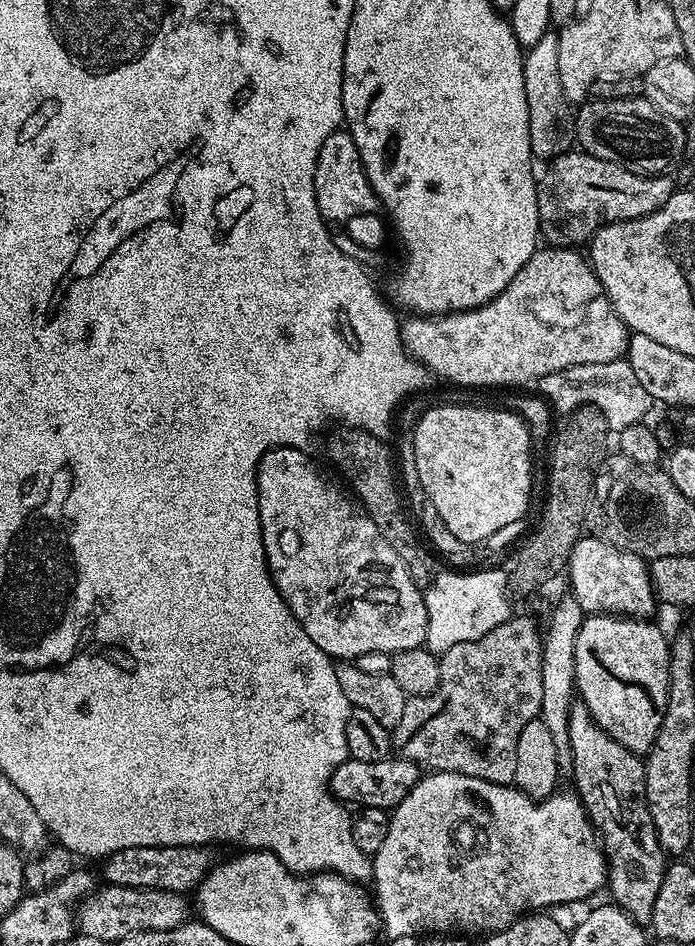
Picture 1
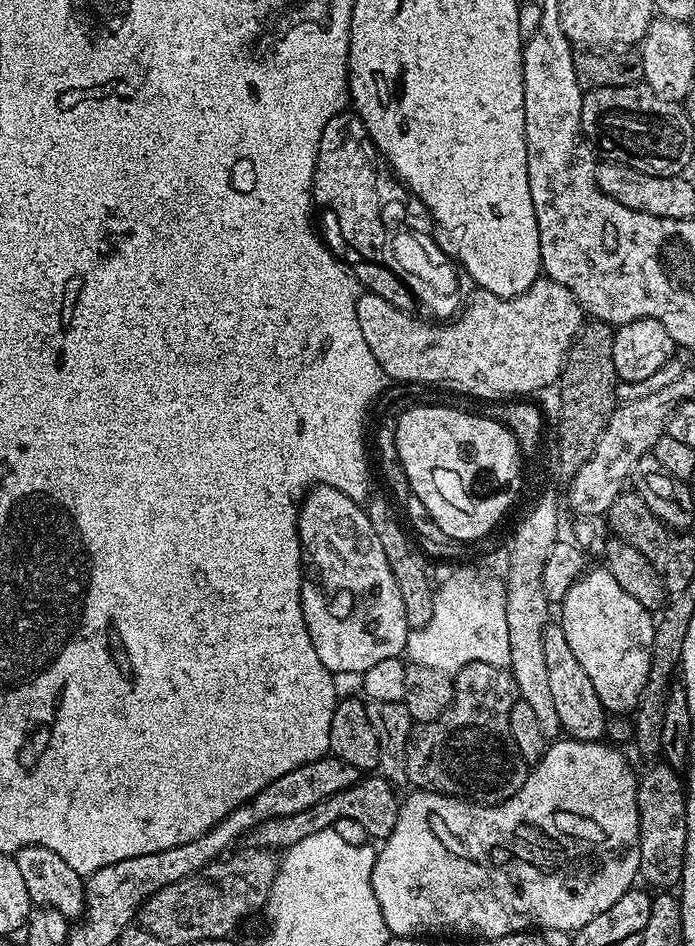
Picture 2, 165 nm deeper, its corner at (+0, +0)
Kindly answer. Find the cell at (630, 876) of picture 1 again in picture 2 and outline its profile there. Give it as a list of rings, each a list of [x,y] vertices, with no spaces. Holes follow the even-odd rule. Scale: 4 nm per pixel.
[[[549,623],[542,634],[542,651],[546,657],[546,671],[550,677],[550,691],[554,697],[554,706],[558,709],[558,722],[561,729],[573,740],[599,740],[606,736],[609,713],[602,706],[598,693],[594,691],[594,682],[582,670],[578,658],[574,658],[574,650],[570,650],[570,642],[566,642],[566,634],[559,623]]]

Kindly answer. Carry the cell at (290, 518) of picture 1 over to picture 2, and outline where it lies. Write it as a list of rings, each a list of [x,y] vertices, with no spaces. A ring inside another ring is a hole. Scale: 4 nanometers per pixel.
[[[318,484],[309,487],[306,495],[301,499],[298,518],[298,538],[300,539],[300,558],[302,561],[302,614],[306,618],[306,626],[310,634],[310,642],[314,642],[314,651],[318,658],[322,658],[322,666],[334,674],[340,672],[356,672],[363,674],[378,662],[386,658],[400,656],[408,645],[409,627],[406,622],[406,606],[402,604],[402,593],[398,590],[398,582],[394,582],[394,574],[390,570],[390,562],[386,562],[386,553],[382,551],[382,542],[378,542],[378,534],[374,534],[374,526],[370,526],[367,511],[357,501],[352,500],[342,490],[334,490],[334,486]]]

